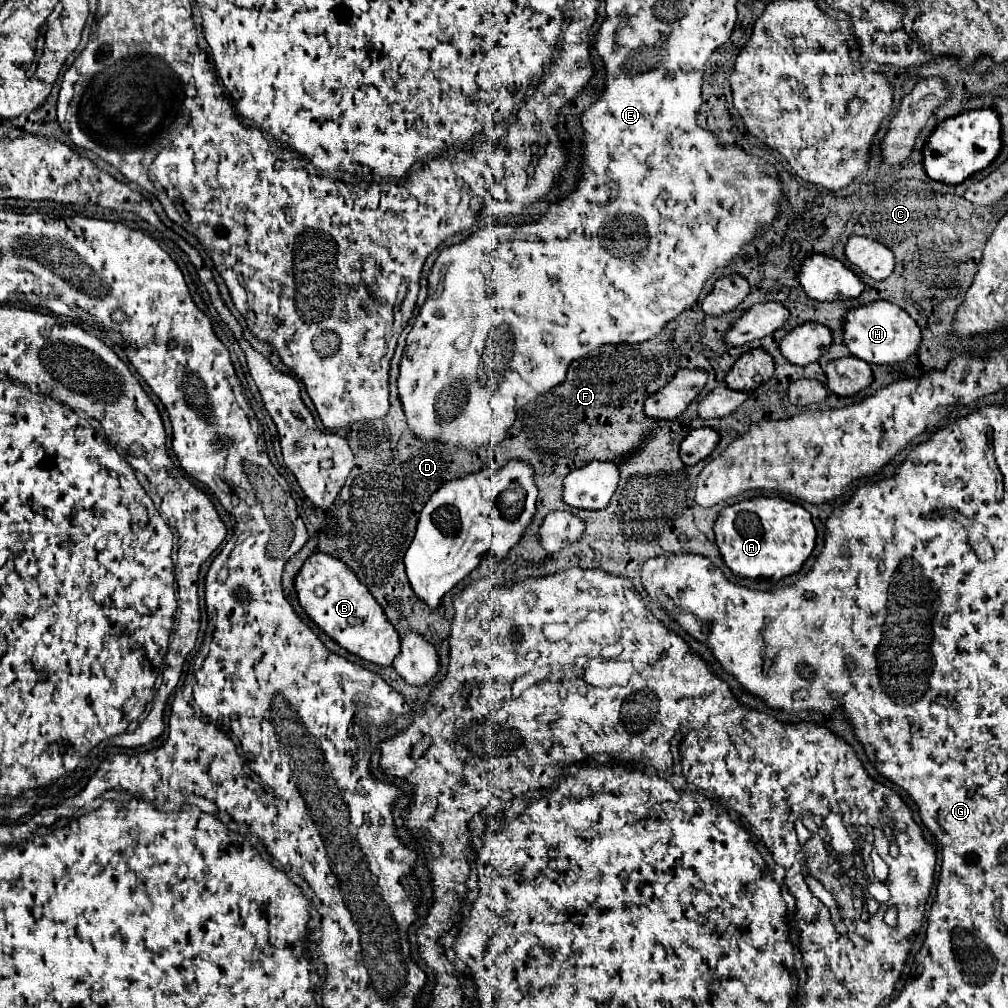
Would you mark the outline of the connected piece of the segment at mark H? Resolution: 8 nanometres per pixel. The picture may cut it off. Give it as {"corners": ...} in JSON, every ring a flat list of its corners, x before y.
{"corners":[[872,302,848,312,844,322,844,342,856,358,868,364,892,364,912,358,912,354,918,352,922,334,920,326,902,308,890,302]]}

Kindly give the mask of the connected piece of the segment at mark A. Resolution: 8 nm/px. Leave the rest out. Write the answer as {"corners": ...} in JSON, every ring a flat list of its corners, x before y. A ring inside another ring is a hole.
{"corners":[[754,498,724,508,714,524,714,534,726,566,736,576,750,580,782,580,800,572,816,546,816,528,810,512,784,498]]}

